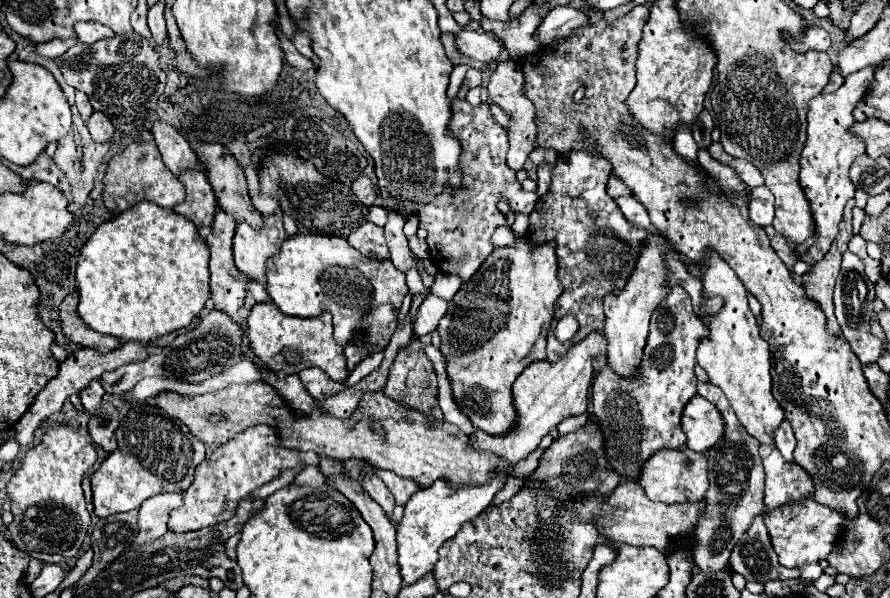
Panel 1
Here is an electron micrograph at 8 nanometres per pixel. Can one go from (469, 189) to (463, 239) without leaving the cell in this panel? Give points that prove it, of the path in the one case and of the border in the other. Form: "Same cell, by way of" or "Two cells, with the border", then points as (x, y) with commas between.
Same cell, by way of (464, 240)

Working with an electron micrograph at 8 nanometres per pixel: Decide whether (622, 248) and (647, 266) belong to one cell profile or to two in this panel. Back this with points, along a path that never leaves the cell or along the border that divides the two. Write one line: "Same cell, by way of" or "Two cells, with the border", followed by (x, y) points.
Two cells, with the border (602, 332), (605, 326), (603, 299), (608, 294), (620, 293), (625, 289), (640, 259), (640, 252), (644, 242), (649, 240), (652, 232)

